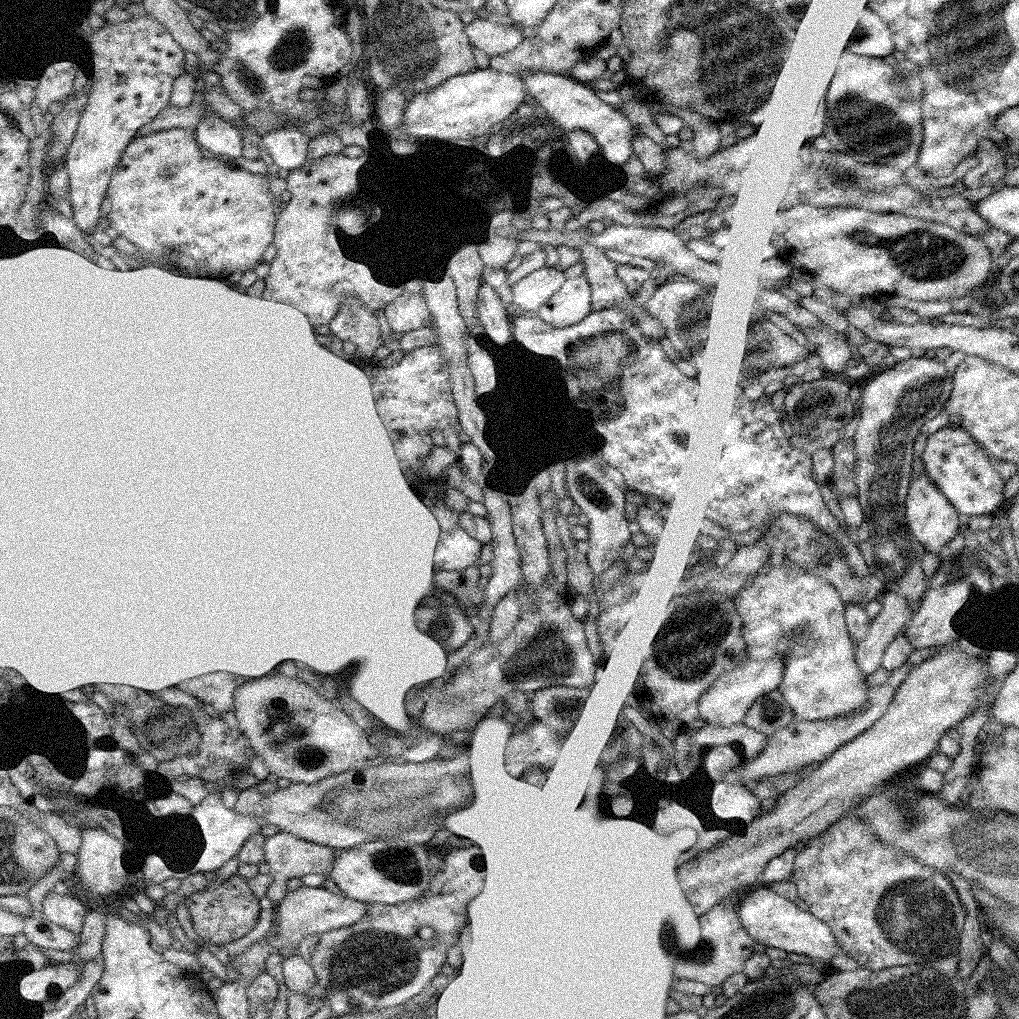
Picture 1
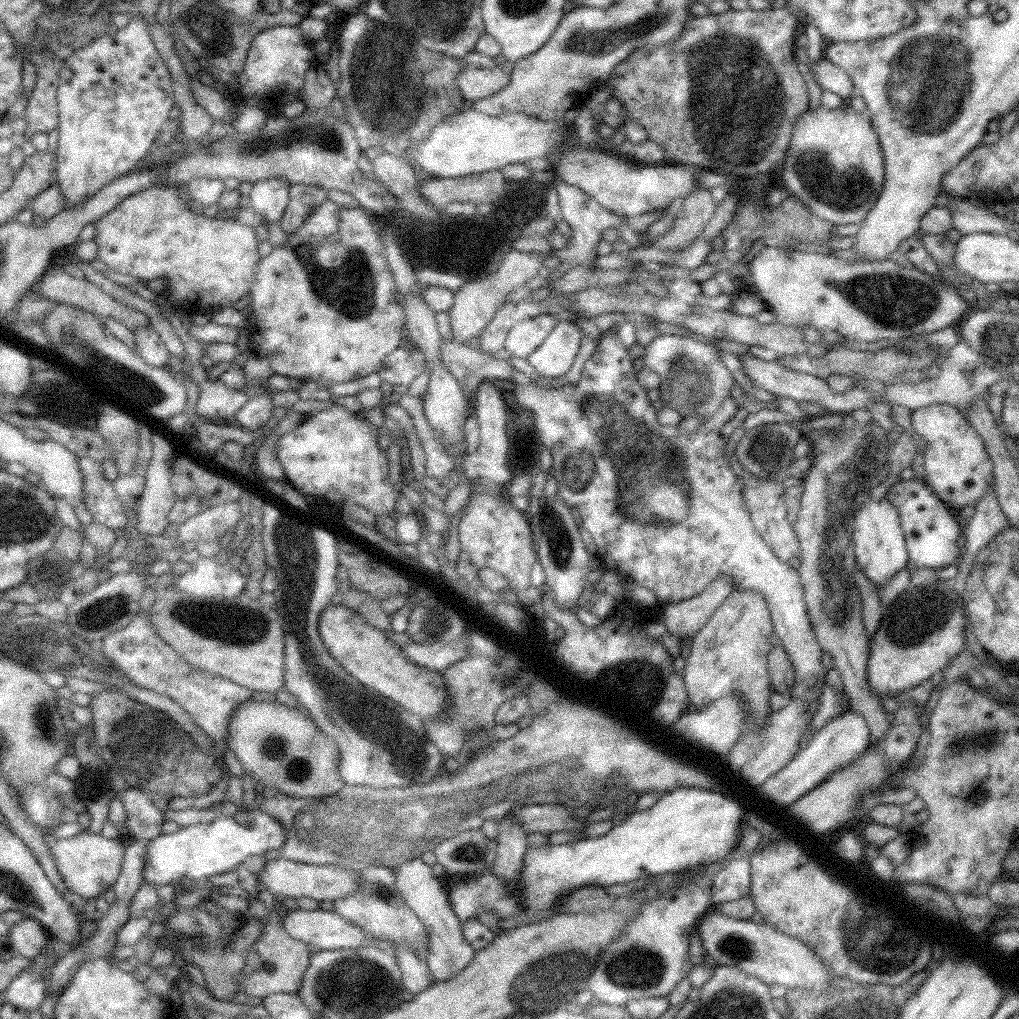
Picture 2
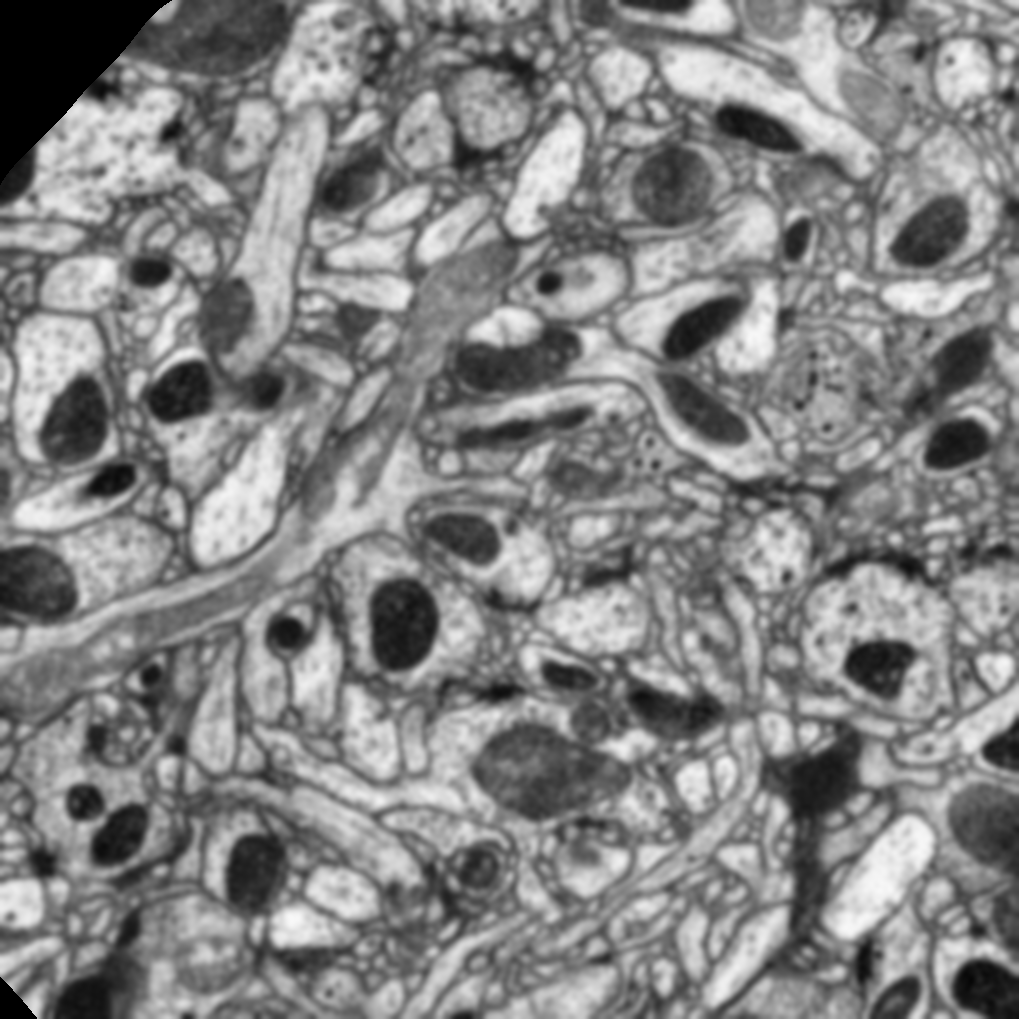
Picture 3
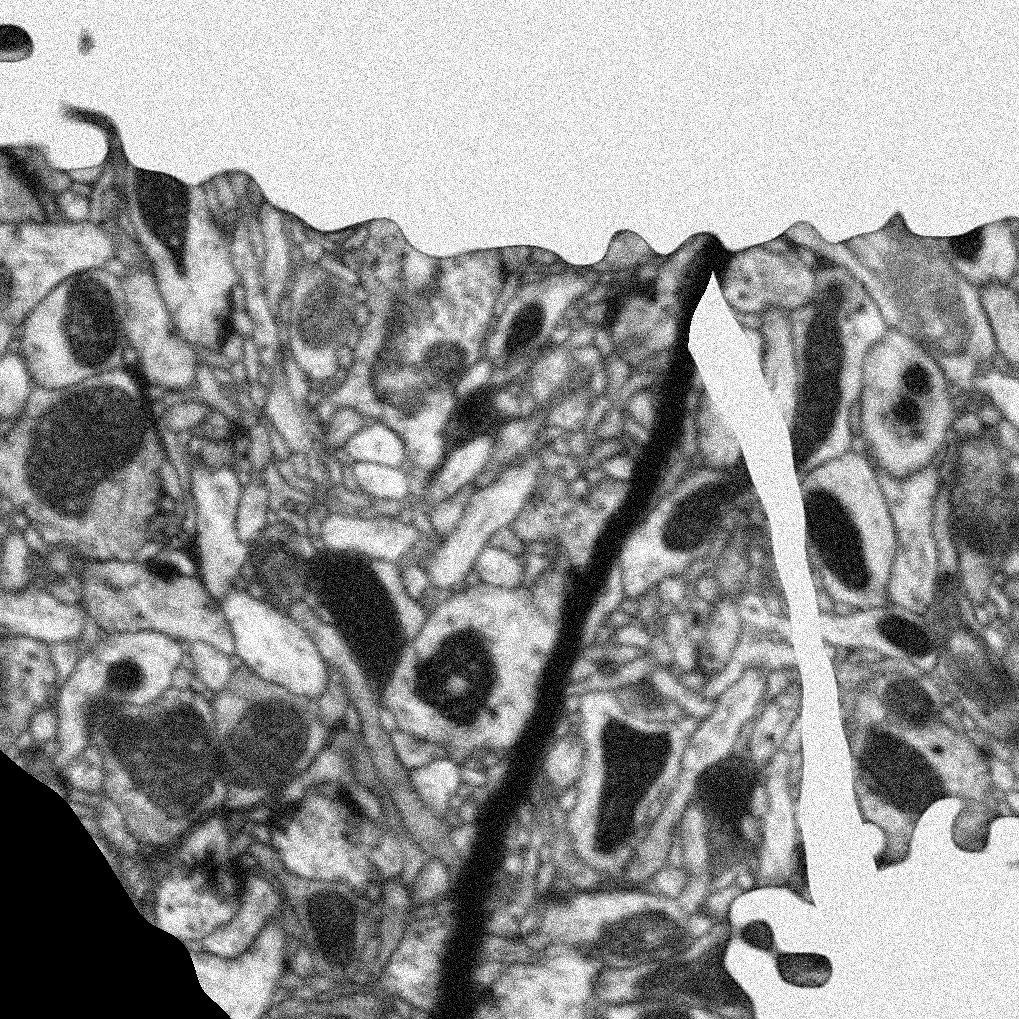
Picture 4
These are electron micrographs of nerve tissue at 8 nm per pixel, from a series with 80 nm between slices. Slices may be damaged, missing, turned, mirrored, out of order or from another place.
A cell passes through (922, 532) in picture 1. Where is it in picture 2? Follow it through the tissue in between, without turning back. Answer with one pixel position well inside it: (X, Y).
(881, 552)

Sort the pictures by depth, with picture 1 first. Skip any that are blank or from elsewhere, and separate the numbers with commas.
1, 4, 2, 3

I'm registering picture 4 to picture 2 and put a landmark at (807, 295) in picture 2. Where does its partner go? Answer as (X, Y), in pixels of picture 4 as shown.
(198, 269)

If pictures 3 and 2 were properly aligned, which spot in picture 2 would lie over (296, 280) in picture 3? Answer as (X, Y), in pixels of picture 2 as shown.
(469, 959)

